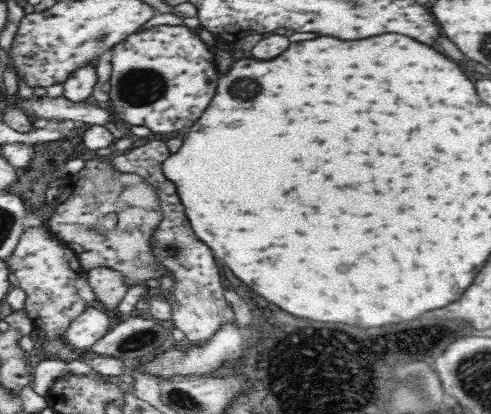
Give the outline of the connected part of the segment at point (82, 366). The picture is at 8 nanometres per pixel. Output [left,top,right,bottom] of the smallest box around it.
[32,356,107,396]

